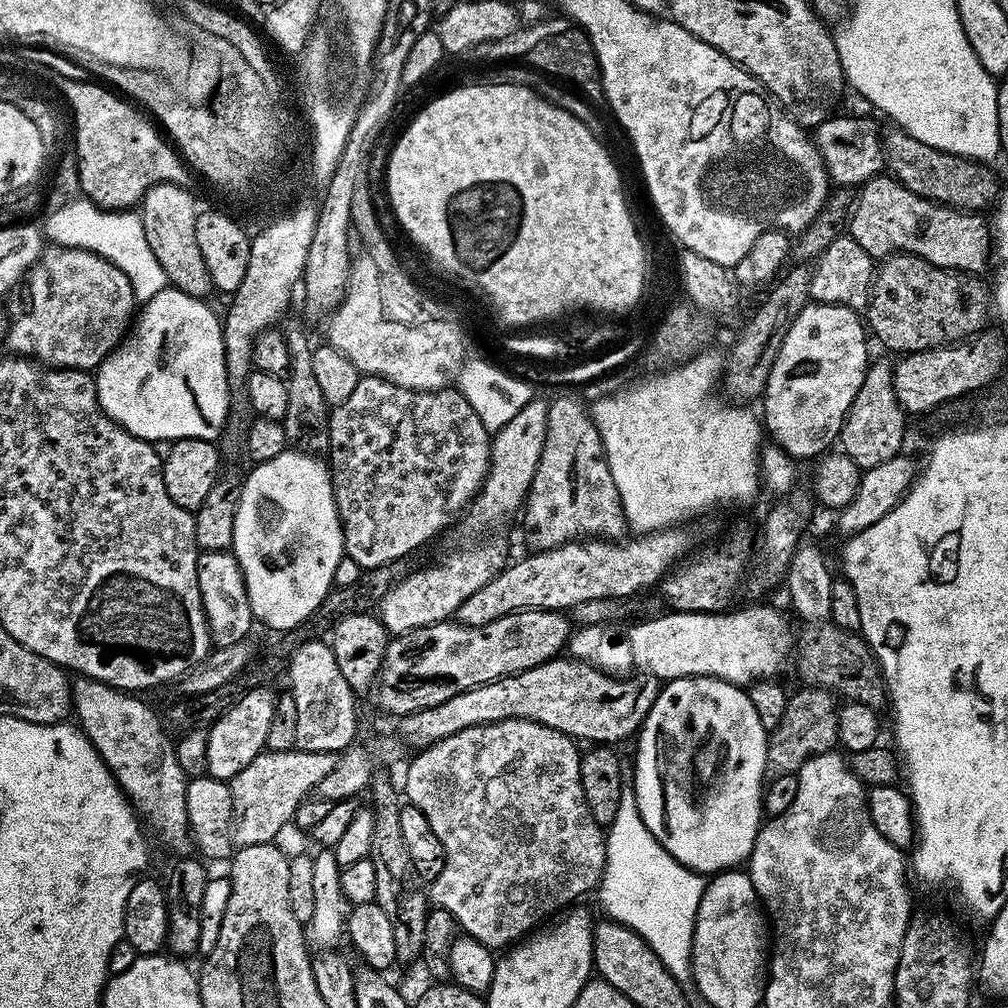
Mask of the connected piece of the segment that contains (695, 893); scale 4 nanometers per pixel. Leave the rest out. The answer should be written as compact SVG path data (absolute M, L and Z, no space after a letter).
M625 790L620 794L618 814L612 824L607 825L606 862L604 863L604 876L598 885L600 904L605 908L607 915L619 924L625 924L634 930L662 958L662 966L670 970L670 974L682 985L687 985L692 978L692 935L694 922L698 914L698 902L702 902L702 894L706 883L705 877L699 872L682 866L671 854L667 852L646 830L644 816L636 805L636 793Z

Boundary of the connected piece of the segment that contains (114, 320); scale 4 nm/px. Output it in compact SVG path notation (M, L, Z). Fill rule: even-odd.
M49 247L36 261L36 265L28 269L28 275L24 277L22 287L15 296L16 304L6 309L10 317L7 351L50 368L99 368L101 362L116 349L116 345L123 341L138 308L130 278L126 278L126 274L122 274L122 270L118 270L118 266L106 258L81 248Z

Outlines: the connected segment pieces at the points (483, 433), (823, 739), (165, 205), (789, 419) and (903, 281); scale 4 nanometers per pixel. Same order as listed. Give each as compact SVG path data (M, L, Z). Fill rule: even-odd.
M361 375L358 386L354 386L350 398L335 405L329 411L328 418L332 488L336 491L336 509L340 515L340 524L344 527L344 551L347 556L354 558L354 562L358 562L362 570L392 564L395 560L410 555L415 548L422 547L427 540L434 539L448 523L451 525L471 505L488 476L488 464L492 461L490 433L486 426L482 426L482 418L474 414L474 406L470 406L470 402L466 402L464 395L455 387L445 386L435 392L412 392L408 388L391 384L389 380L383 380L381 376Z
M807 686L798 690L789 697L782 720L768 738L768 766L776 774L795 774L813 756L829 752L838 744L838 708L833 693Z
M183 184L154 186L144 195L138 215L146 230L146 242L150 242L150 251L158 258L162 270L166 270L169 285L191 296L204 298L207 292L213 291L212 279L198 246L198 233L194 231L198 205L188 190Z
M810 302L801 310L798 318L794 318L782 342L782 350L778 350L778 358L774 358L774 370L770 370L770 378L766 382L762 397L762 424L767 435L768 432L772 435L769 436L771 443L777 444L787 456L797 462L819 458L837 443L854 396L862 388L870 359L868 360L868 344L864 341L866 328L861 317L859 320L856 316L859 316L857 309L841 304Z
M907 252L895 253L883 261L884 264L875 269L874 279L872 281L872 294L868 297L868 306L866 309L866 324L872 332L889 348L892 352L900 352L896 354L907 354L909 352L921 352L927 348L937 348L943 344L958 344L961 340L970 340L973 336L983 333L986 325L984 323L988 320L988 312L990 316L990 288L987 283L980 281L981 277L976 274L969 274L966 272L952 272L949 268L935 268L930 262L926 262L917 256L910 256Z

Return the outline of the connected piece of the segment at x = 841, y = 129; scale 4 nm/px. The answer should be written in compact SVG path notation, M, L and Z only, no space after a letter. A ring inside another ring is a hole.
M833 115L826 122L822 122L814 130L814 143L820 151L820 156L824 159L824 165L828 171L828 179L833 185L842 188L855 189L857 186L865 184L873 176L881 175L884 163L884 145L882 143L881 129L876 129L876 124L872 120L867 120L864 116L840 116Z

